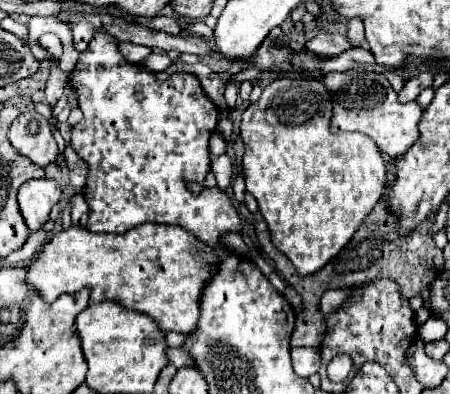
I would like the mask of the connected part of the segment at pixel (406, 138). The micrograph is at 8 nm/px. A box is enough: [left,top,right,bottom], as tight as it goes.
[323,70,421,158]

